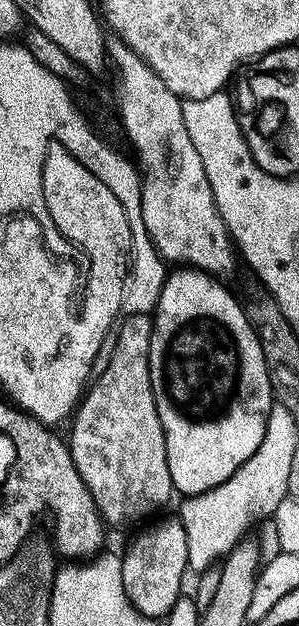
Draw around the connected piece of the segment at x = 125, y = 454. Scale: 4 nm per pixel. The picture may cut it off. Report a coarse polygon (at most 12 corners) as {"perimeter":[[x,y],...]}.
{"perimeter":[[148,314],[119,321],[75,409],[73,464],[109,527],[174,494]]}

